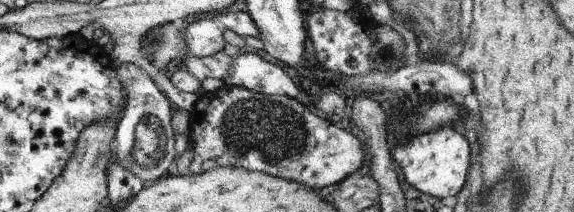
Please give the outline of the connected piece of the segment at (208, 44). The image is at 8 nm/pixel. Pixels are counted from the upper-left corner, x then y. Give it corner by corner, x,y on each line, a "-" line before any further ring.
210,16
196,18
196,21
184,22
184,43
186,43
185,57
208,57
218,53
224,47
222,29

